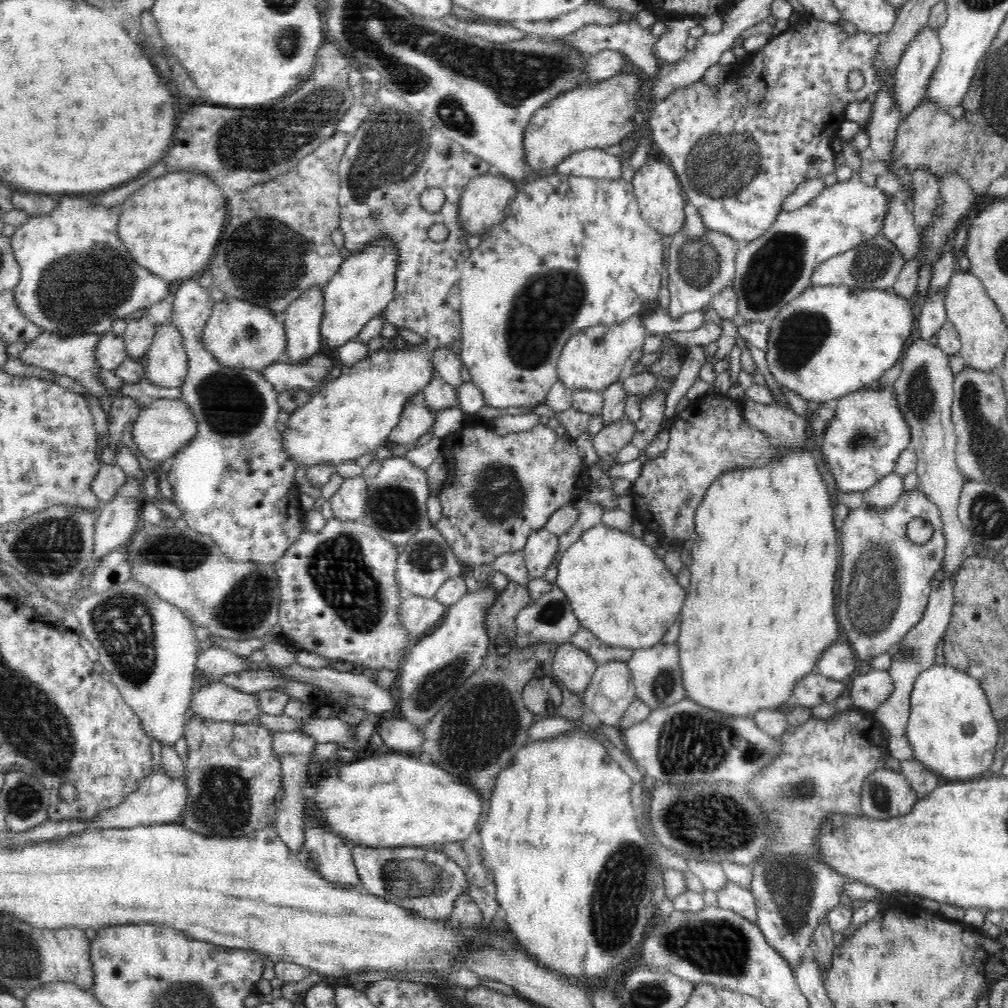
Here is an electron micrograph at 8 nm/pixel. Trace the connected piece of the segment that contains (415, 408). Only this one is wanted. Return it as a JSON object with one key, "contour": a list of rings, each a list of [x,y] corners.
{"contour":[[[411,400],[401,407],[400,420],[393,427],[388,440],[396,444],[410,444],[426,434],[435,422],[434,413],[424,405],[416,405]]]}

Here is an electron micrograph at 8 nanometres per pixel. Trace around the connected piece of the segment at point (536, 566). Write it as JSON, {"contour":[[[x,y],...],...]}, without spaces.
{"contour":[[[542,527],[528,537],[522,553],[530,579],[540,579],[558,558],[558,536]]]}

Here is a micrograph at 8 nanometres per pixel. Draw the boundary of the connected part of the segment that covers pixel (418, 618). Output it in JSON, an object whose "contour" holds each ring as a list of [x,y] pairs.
{"contour":[[[406,594],[401,599],[399,617],[401,624],[416,640],[428,634],[440,622],[440,616],[446,614],[446,605],[438,602],[435,597],[424,598]]]}

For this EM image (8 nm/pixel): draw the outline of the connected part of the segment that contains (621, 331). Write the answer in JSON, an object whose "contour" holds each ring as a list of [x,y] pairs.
{"contour":[[[634,316],[615,325],[596,325],[576,330],[565,342],[557,362],[557,379],[568,390],[603,391],[617,382],[623,364],[634,350],[642,349],[648,334],[640,317]]]}

